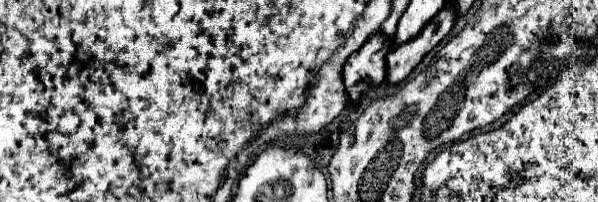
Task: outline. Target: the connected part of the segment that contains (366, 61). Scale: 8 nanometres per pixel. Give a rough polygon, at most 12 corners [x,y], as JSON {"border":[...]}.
{"border":[[376,32],[344,66],[350,102],[386,80],[392,38]]}

